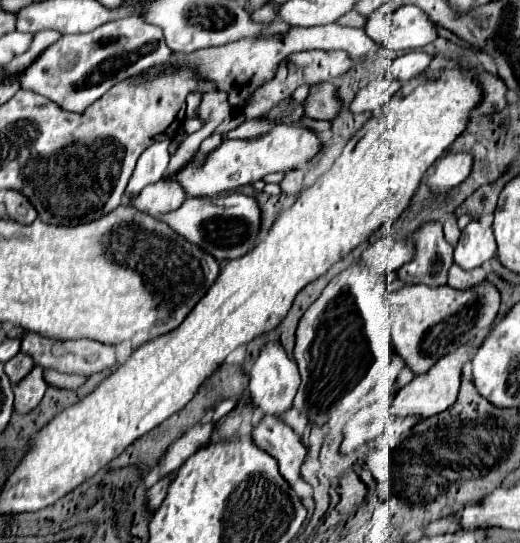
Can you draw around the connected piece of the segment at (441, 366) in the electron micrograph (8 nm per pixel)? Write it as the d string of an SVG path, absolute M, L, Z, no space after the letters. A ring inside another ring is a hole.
M468 346L458 348L450 354L446 354L444 358L440 358L428 372L414 376L414 380L410 384L406 384L404 388L400 388L396 392L396 396L392 398L392 404L388 408L388 414L394 418L406 418L406 416L428 418L428 416L434 416L434 414L450 408L456 400L456 394L460 388L460 372L462 372L462 364L466 360L468 360Z

